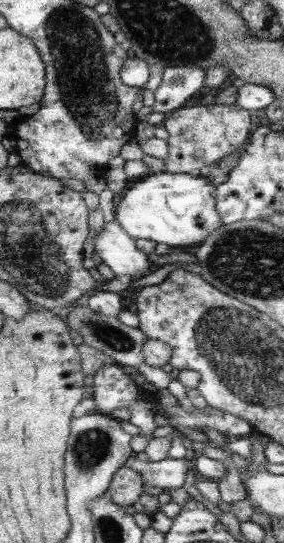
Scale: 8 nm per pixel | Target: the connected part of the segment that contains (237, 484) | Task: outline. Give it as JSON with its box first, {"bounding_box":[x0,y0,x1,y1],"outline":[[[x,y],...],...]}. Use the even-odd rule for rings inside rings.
{"bounding_box":[200,445,247,504],"outline":[[[210,445],[201,446],[200,453],[211,459],[219,460],[226,467],[225,479],[218,483],[221,499],[225,503],[231,504],[247,497],[247,490],[239,474],[240,469],[235,465],[230,455]]]}

